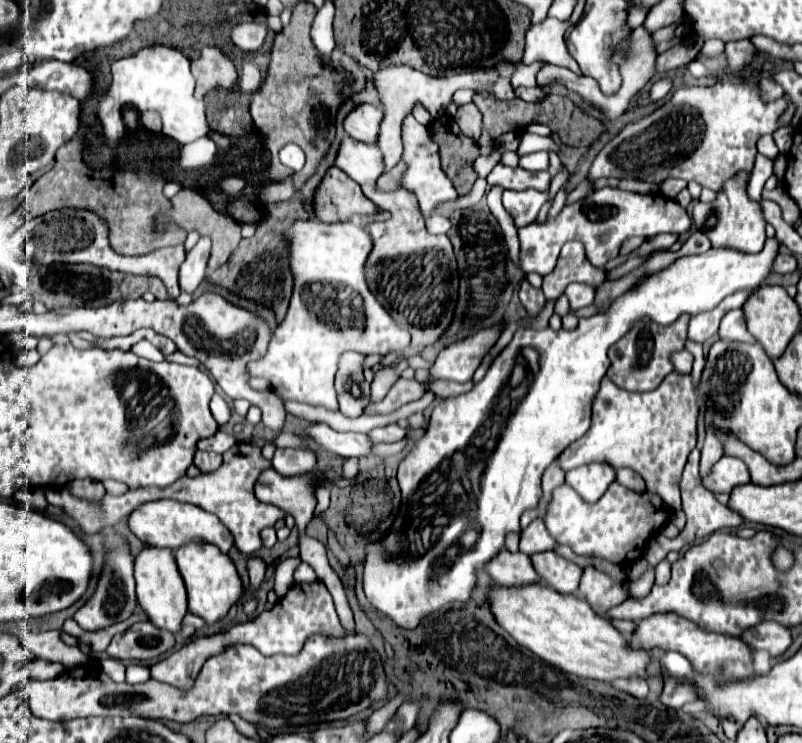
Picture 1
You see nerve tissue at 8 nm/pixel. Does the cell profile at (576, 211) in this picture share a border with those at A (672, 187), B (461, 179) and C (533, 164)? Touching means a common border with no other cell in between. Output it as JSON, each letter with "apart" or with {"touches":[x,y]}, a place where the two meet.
{"A":{"touches":[666,196]},"B":"apart","C":"apart"}

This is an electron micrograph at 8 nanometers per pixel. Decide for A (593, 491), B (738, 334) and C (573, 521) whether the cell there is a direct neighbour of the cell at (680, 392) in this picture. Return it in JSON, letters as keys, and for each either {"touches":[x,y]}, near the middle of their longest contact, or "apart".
{"A":{"touches":[591,463]},"B":"apart","C":{"touches":[661,498]}}

